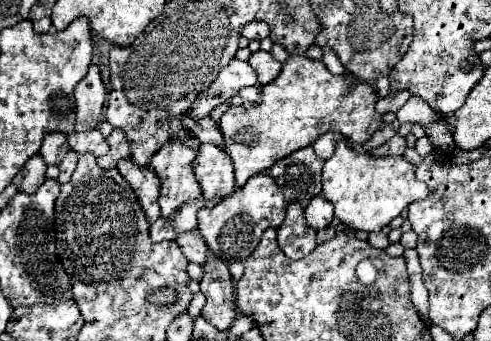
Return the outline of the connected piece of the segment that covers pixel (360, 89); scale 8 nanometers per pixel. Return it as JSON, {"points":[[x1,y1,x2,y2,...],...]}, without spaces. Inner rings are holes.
{"points":[[290,55,280,75,262,87,262,101,252,109,230,105,220,119,222,135,226,137,226,153,234,163,236,185,242,187,252,175,264,173,288,153,308,147,326,131,338,131,352,143,366,143,376,127,382,125,382,115,374,109,376,91,370,83,352,73,332,75,322,61,306,55]]}

